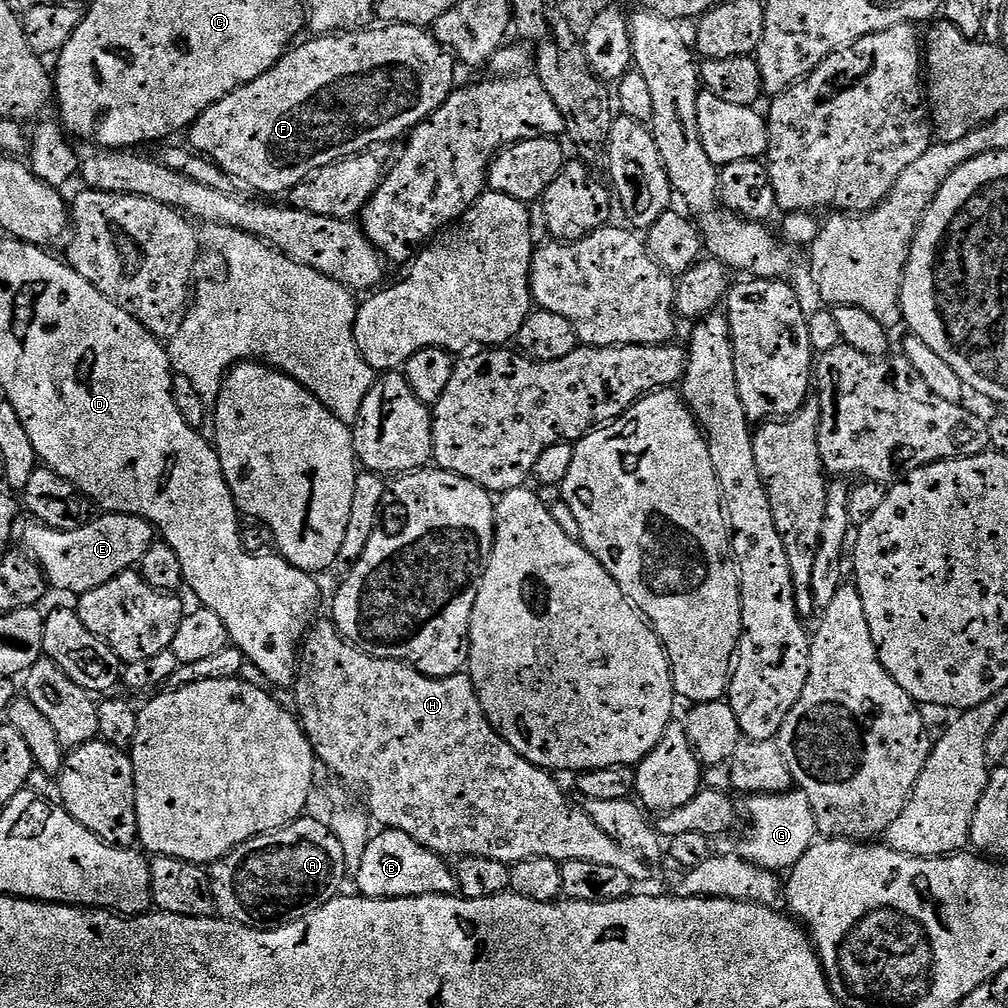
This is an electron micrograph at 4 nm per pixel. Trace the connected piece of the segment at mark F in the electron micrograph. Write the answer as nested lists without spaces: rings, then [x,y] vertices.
[[[419,24],[369,26],[339,34],[320,34],[312,39],[316,40],[297,43],[285,52],[262,78],[254,78],[254,82],[226,94],[226,98],[204,111],[190,129],[191,147],[199,155],[213,160],[241,185],[249,184],[254,191],[265,192],[268,198],[279,197],[279,192],[291,192],[298,182],[318,170],[347,156],[359,156],[376,146],[372,144],[388,144],[400,135],[403,137],[437,112],[457,83],[452,53]]]

